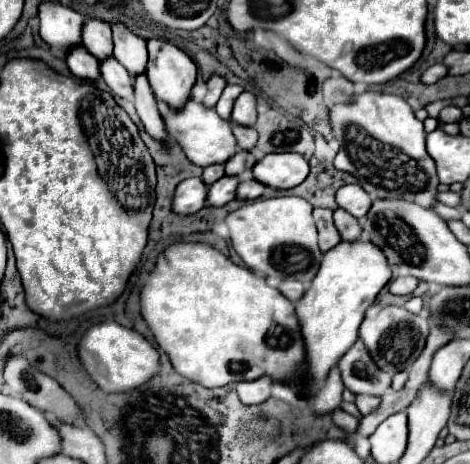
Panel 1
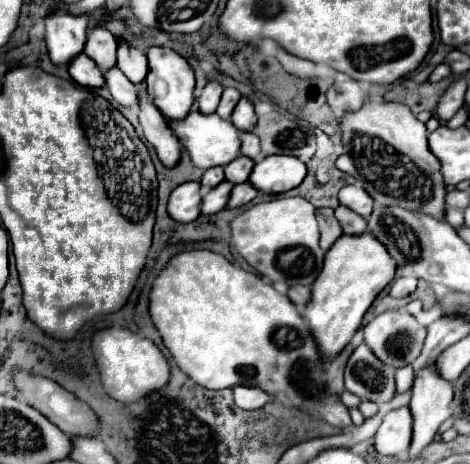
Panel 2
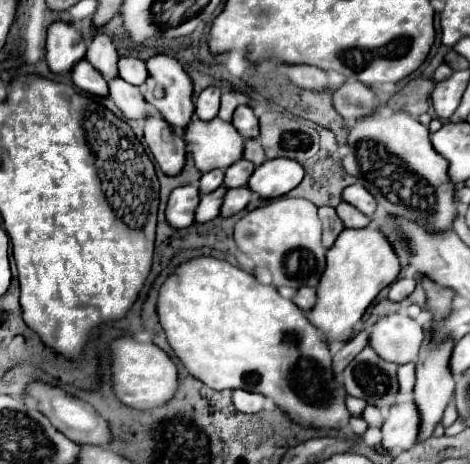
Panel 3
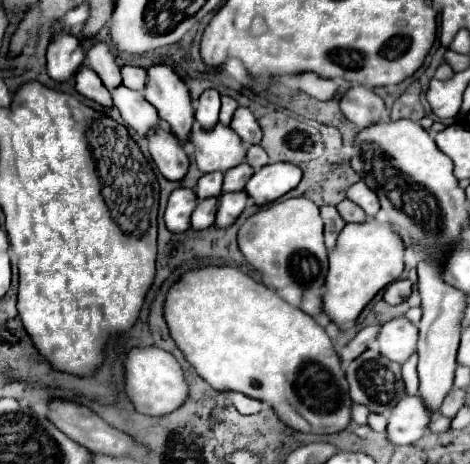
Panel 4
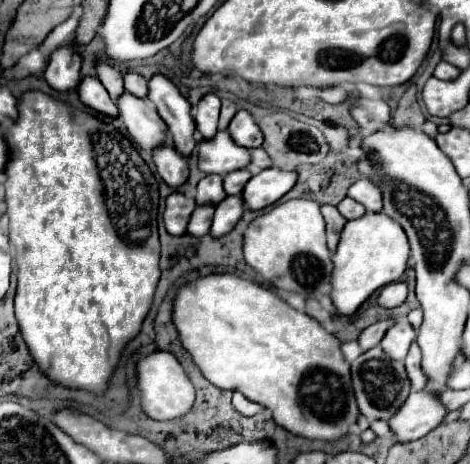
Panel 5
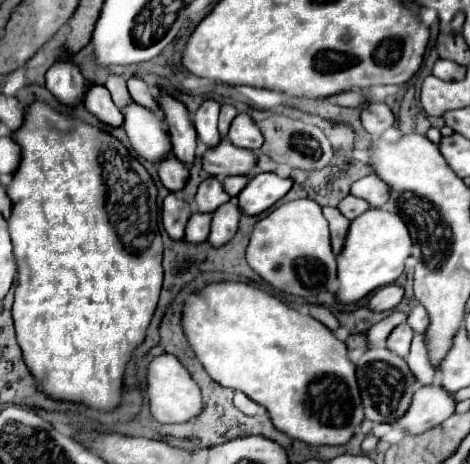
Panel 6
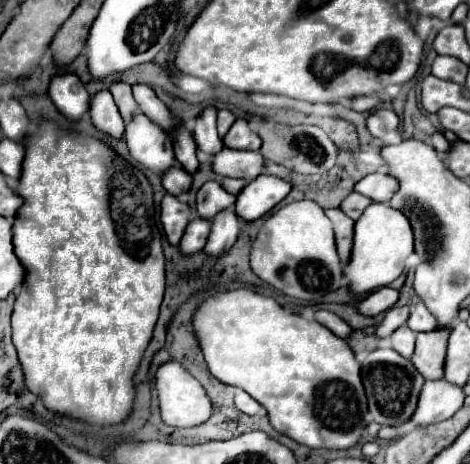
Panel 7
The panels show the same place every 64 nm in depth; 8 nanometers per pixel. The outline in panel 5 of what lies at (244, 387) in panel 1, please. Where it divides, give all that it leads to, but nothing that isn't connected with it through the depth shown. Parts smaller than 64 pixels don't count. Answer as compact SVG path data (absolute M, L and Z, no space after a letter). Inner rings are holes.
M234 392L232 404L234 404L234 408L236 408L240 414L244 414L244 416L254 416L254 414L264 412L264 406L248 400L248 398L246 398L244 394L240 394L240 392Z

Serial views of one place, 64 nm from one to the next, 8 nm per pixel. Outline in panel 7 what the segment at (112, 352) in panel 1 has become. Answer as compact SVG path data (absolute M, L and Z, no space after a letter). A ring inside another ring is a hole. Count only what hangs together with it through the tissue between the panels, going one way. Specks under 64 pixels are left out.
M170 360L158 368L156 390L158 390L162 420L168 426L192 428L192 426L200 426L200 424L208 422L208 418L212 416L212 400L208 400L204 386L188 370L184 370L176 360Z

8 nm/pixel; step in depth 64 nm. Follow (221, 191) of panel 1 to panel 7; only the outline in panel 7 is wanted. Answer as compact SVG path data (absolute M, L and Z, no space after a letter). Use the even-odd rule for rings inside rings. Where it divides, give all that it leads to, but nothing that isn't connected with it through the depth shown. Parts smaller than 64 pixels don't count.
M196 218L188 224L182 240L180 240L180 252L186 256L192 256L196 252L200 252L206 244L206 238L210 234L210 222Z

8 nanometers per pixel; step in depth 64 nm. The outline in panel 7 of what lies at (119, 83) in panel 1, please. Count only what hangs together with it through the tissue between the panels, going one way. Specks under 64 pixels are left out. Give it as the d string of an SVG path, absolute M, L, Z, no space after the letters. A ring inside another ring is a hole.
M136 114L130 124L126 124L126 144L130 156L148 172L162 176L168 168L176 166L174 148L170 136L166 136L152 120L144 114Z

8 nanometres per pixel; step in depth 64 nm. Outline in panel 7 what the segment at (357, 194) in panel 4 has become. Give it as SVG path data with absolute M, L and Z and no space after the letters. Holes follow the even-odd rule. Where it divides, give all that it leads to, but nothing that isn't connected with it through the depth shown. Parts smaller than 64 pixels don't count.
M374 172L374 174L368 174L364 176L356 186L354 190L372 198L374 202L388 202L394 192L398 190L398 180L394 176L388 176L386 172Z

